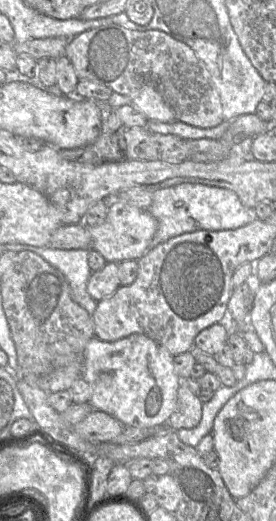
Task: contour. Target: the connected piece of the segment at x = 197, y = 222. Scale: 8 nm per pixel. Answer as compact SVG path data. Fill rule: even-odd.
M181 183L153 192L153 201L146 209L157 221L157 230L152 239L152 246L160 244L172 237L196 230L229 230L244 226L256 217L253 209L246 208L235 192L229 189L208 186L200 183Z

